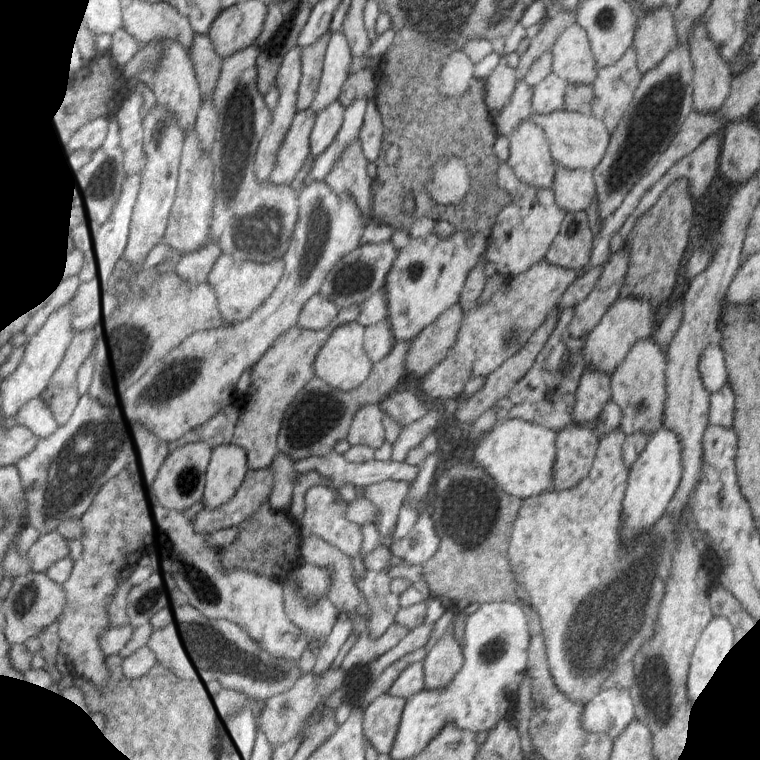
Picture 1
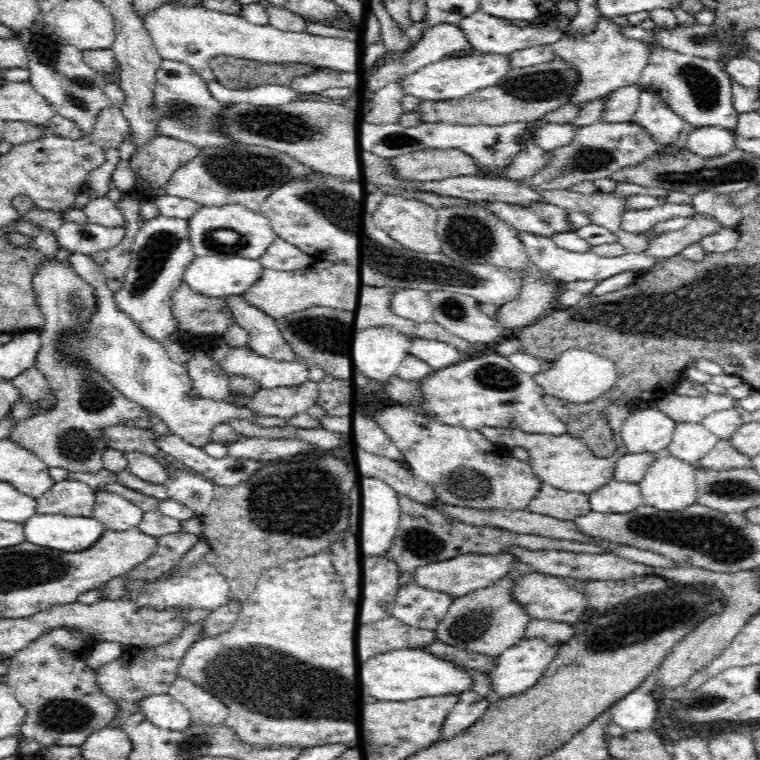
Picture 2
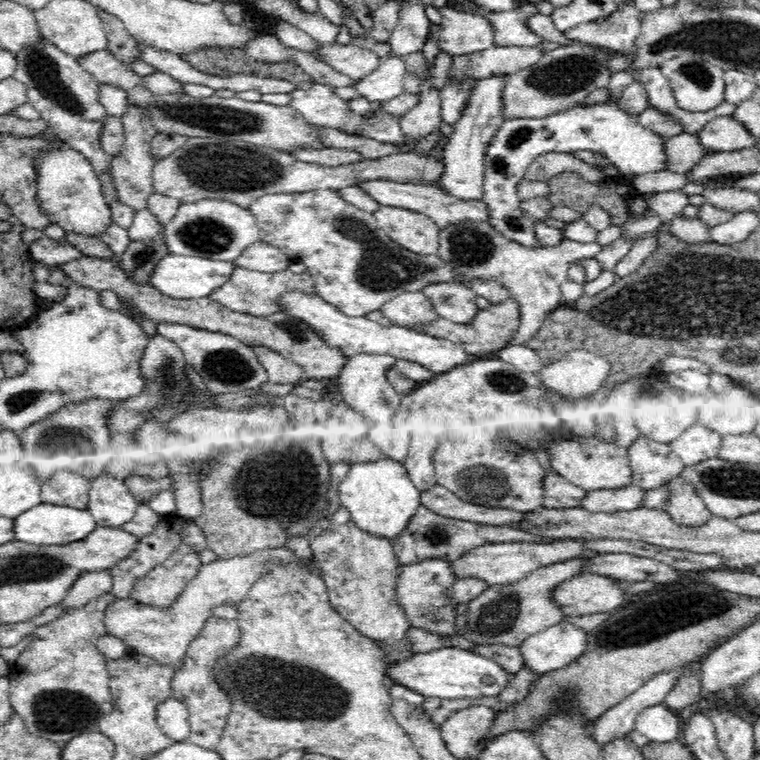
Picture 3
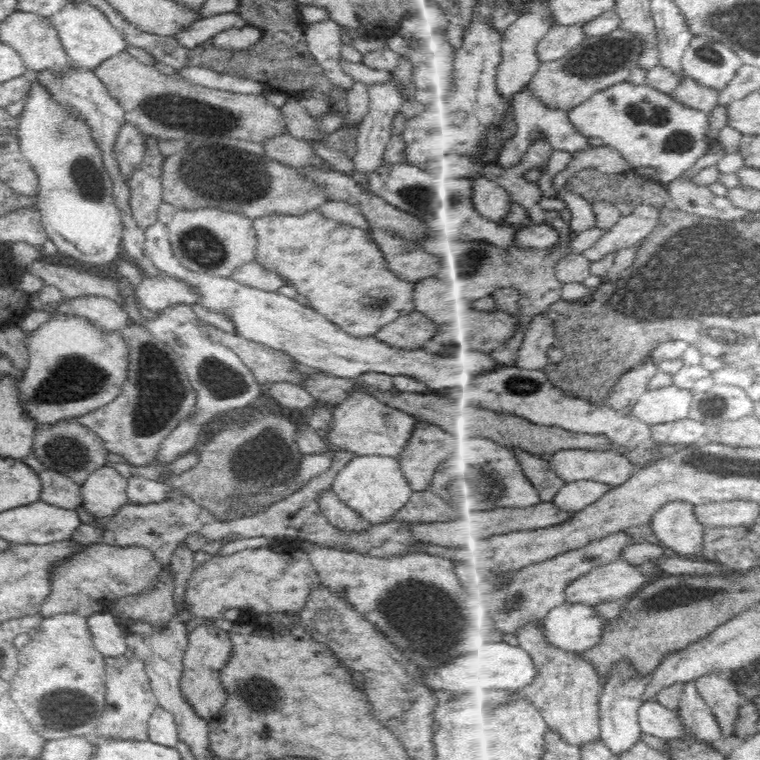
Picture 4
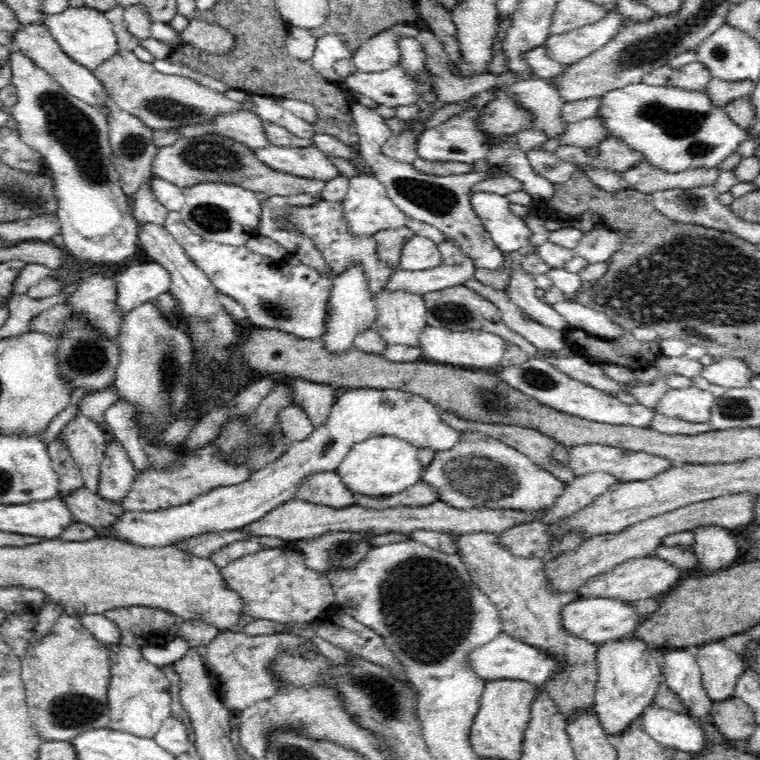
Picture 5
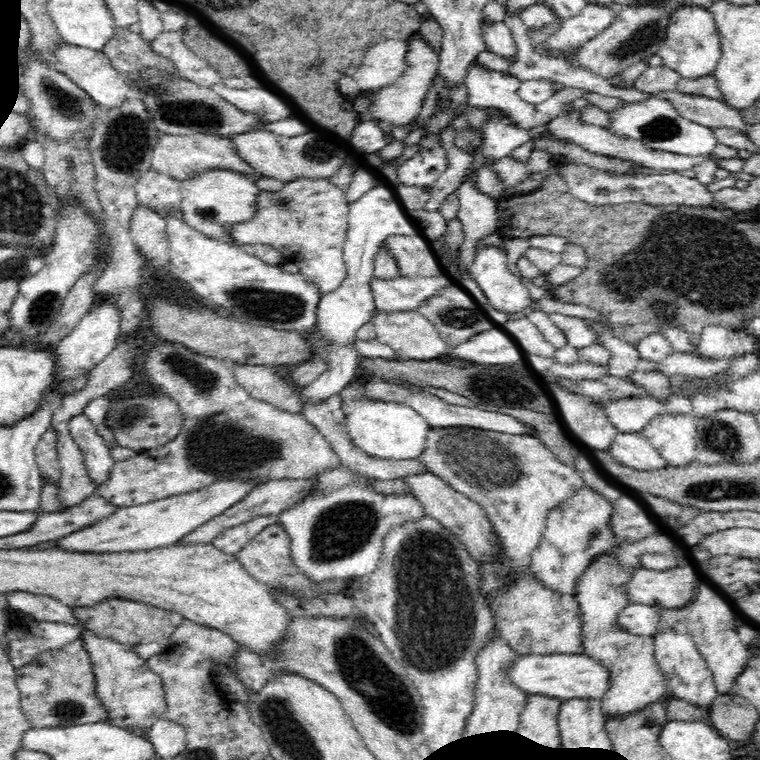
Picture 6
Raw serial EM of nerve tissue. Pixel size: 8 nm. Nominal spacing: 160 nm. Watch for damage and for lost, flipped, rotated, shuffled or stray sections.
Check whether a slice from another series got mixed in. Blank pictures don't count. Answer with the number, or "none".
none

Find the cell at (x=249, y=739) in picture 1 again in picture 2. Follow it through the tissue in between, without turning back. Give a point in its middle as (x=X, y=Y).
(x=7, y=362)

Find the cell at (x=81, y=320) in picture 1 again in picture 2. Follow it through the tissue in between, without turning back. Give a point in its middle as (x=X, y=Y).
(x=453, y=78)

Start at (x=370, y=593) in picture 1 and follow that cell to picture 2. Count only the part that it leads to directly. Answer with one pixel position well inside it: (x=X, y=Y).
(x=138, y=367)

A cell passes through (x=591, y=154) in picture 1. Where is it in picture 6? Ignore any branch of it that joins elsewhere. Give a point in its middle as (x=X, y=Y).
(x=711, y=620)

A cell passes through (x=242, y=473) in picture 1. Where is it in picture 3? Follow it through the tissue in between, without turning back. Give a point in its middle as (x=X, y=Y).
(x=179, y=276)

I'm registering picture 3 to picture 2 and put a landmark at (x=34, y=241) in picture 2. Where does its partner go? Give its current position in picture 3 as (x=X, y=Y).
(x=24, y=241)

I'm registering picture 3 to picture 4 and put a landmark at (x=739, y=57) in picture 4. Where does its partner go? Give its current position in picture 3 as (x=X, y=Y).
(x=722, y=66)

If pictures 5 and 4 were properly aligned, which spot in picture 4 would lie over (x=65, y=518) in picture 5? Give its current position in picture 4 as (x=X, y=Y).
(x=56, y=519)

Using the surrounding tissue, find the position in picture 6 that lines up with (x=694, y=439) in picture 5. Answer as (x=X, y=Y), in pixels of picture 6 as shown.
(x=670, y=478)

